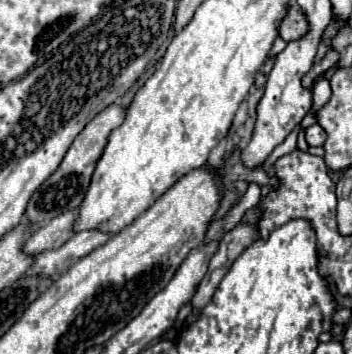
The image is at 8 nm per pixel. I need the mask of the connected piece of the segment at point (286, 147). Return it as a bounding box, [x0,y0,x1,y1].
[261,125,300,172]

